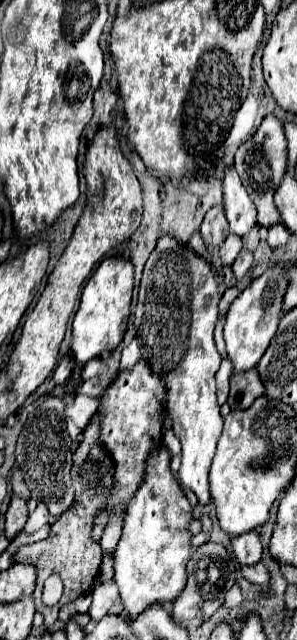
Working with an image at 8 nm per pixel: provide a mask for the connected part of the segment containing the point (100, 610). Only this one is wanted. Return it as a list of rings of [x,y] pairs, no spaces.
[[[113,582],[97,584],[93,588],[93,604],[89,608],[91,618],[93,620],[101,620],[109,612],[109,608],[113,604],[117,604],[117,602],[121,602],[121,598],[119,598],[119,588]]]

